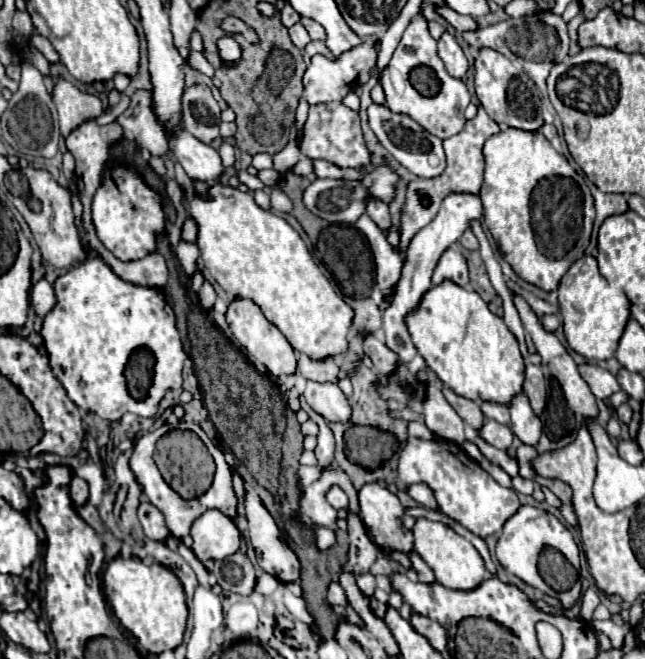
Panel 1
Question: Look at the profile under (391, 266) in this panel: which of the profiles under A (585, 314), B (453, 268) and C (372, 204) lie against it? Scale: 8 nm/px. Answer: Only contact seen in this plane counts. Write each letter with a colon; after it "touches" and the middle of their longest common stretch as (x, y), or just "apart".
A: apart
B: apart
C: touches (375, 222)

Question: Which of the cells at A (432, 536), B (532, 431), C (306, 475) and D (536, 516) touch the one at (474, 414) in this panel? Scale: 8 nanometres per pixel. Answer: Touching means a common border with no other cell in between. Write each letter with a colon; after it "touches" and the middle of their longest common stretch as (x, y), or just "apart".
A: apart
B: apart
C: apart
D: apart

